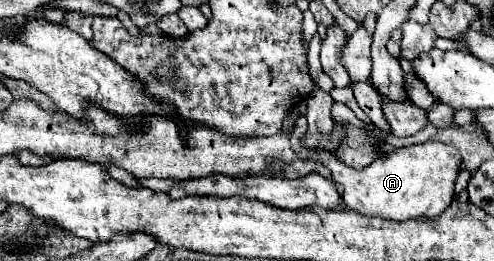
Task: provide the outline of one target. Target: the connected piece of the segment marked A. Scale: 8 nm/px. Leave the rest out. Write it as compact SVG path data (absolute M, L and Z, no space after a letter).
M436 141L394 149L392 153L374 159L374 163L364 169L352 169L332 157L324 159L326 167L332 171L334 181L342 185L342 199L346 209L366 217L374 215L394 221L406 221L420 215L440 215L450 205L460 161L462 157L456 147Z

